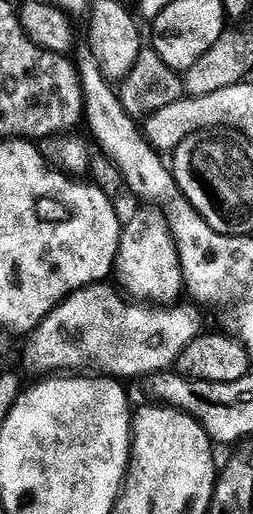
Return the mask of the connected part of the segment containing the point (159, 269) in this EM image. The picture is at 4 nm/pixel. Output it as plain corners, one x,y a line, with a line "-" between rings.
141,208
133,220
126,222
119,241
114,273
121,274
127,282
139,281
145,289
152,290
159,300
175,300
179,293
184,293
183,269
179,263
179,249
172,233
172,223
161,211

